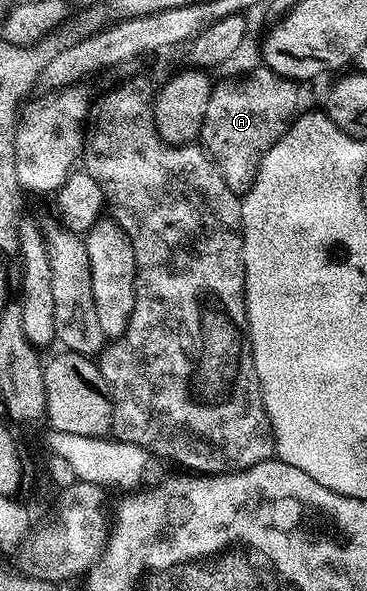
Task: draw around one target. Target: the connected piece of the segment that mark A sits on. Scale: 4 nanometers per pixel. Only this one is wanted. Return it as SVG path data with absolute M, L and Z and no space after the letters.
M261 68L246 74L243 78L226 78L223 82L215 81L208 96L208 112L204 112L204 124L200 135L200 145L214 161L216 169L224 176L224 184L232 192L244 196L256 180L256 172L264 156L288 132L288 128L302 114L311 113L314 106L314 90L306 82L297 82L286 74L277 74L275 70Z

